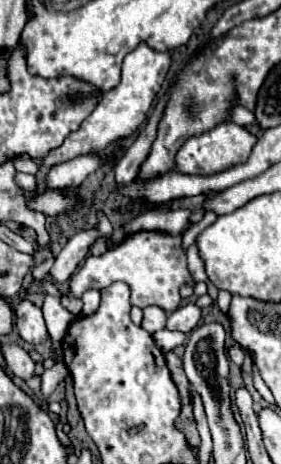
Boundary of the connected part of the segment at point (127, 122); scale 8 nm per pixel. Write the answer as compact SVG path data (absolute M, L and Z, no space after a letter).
M140 42L126 58L122 64L122 80L118 86L114 86L112 90L108 90L104 94L104 98L100 100L100 104L96 106L96 110L80 124L78 132L72 132L64 144L56 150L52 150L46 158L42 158L42 166L52 168L60 162L72 160L80 154L88 154L88 152L100 152L106 146L118 142L124 136L130 136L144 120L146 120L146 112L150 110L166 74L170 68L170 52L158 52L152 50L146 42Z

